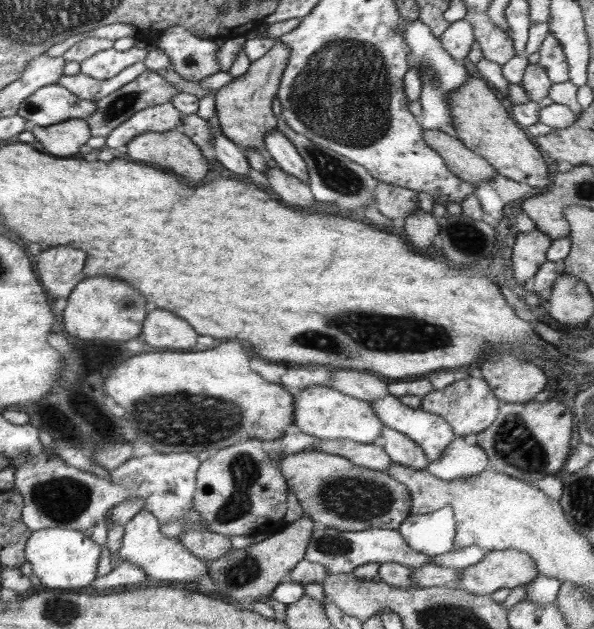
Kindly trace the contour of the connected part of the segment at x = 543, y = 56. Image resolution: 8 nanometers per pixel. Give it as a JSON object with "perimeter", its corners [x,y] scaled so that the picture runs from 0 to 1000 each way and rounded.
{"perimeter":[[[929,49],[919,56],[909,73],[909,107],[919,110],[919,116],[929,132],[953,132],[958,127],[958,107],[946,79],[946,70]]]}

